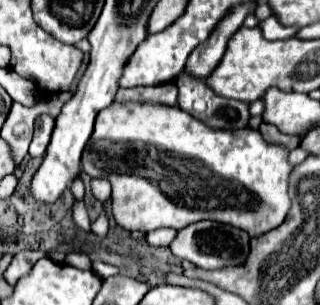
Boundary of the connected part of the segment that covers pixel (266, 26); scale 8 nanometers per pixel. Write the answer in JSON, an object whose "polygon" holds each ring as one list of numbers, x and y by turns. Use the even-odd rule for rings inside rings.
{"polygon":[[274,16,262,20,258,24,258,28,264,32,264,36,268,40,284,40,284,38,290,38,292,34,298,32,298,26,282,26]]}

